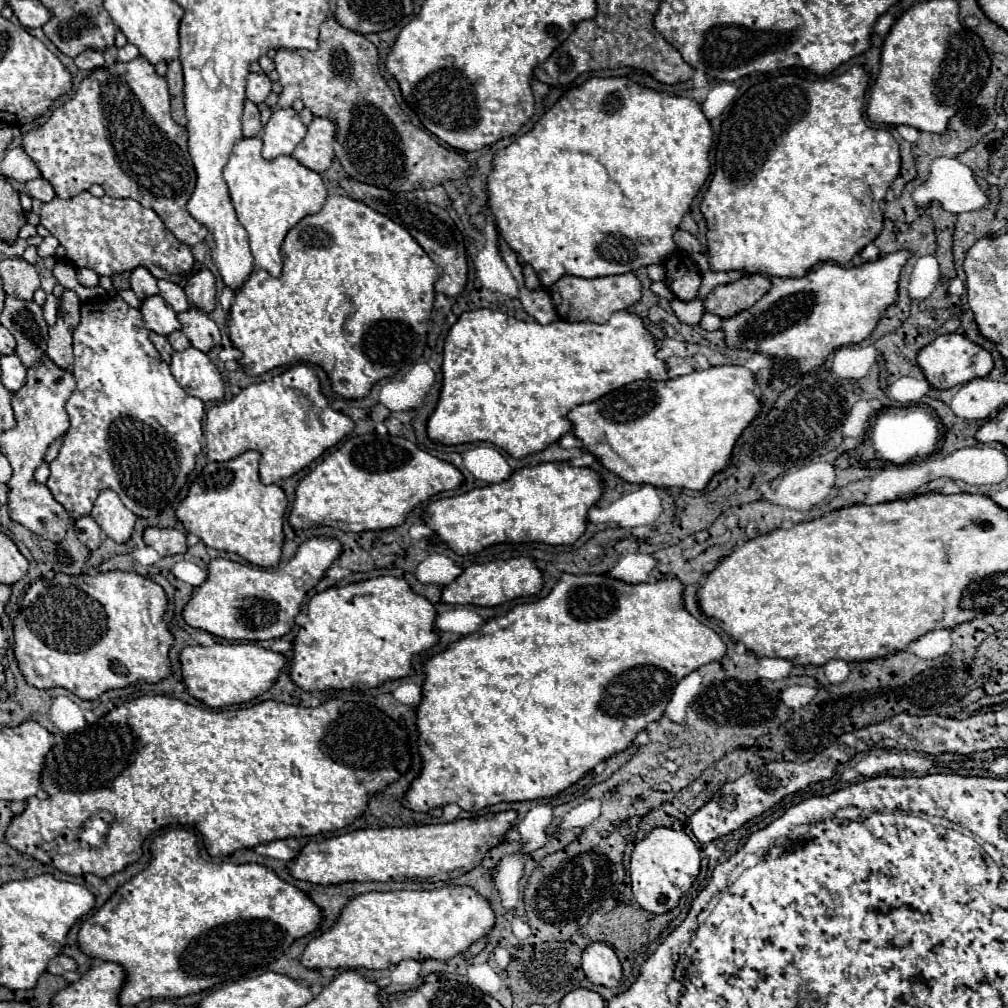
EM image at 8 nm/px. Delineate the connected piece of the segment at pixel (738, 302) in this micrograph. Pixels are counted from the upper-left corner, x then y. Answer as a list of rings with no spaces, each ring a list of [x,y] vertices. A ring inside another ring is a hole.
[[[760,275],[742,277],[728,285],[718,285],[706,299],[706,311],[718,317],[732,317],[738,311],[750,309],[770,287],[770,279]]]

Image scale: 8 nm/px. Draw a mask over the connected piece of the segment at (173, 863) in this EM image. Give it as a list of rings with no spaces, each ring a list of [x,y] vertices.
[[[170,829],[162,835],[158,835],[152,843],[152,849],[150,849],[150,861],[148,865],[138,873],[134,875],[130,881],[126,881],[122,885],[122,897],[118,893],[112,893],[110,899],[94,913],[90,915],[88,919],[82,921],[80,925],[80,931],[78,931],[78,947],[82,953],[86,953],[88,957],[94,957],[94,959],[102,959],[102,961],[112,961],[112,963],[118,963],[124,967],[126,971],[126,981],[120,989],[120,995],[118,995],[118,1003],[120,1005],[136,1005],[144,999],[176,999],[176,997],[184,997],[184,995],[192,995],[192,993],[200,993],[204,989],[210,989],[214,985],[222,985],[222,983],[232,983],[232,981],[238,981],[242,977],[246,977],[248,973],[252,973],[254,969],[258,967],[266,967],[268,963],[274,961],[274,955],[276,959],[292,945],[294,939],[298,937],[304,937],[308,933],[312,933],[318,923],[322,919],[322,913],[320,909],[308,899],[308,895],[304,895],[300,889],[296,889],[294,885],[278,879],[274,875],[272,869],[268,867],[262,867],[262,865],[256,865],[256,863],[246,863],[246,865],[232,865],[232,863],[206,863],[200,853],[198,853],[198,845],[196,845],[196,835],[194,831],[188,831],[188,829]]]

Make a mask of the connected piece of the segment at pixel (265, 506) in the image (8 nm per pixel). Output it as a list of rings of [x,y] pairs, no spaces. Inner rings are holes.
[[[246,451],[240,457],[230,459],[226,463],[208,463],[202,469],[202,473],[194,479],[194,483],[190,485],[186,499],[178,505],[176,519],[186,527],[188,533],[196,535],[204,545],[212,549],[234,553],[258,567],[276,567],[280,563],[280,549],[284,541],[282,523],[284,523],[288,499],[278,485],[260,483],[258,461],[260,461],[258,451]]]

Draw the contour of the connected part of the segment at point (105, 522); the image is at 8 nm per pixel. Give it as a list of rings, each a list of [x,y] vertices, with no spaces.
[[[112,489],[100,491],[92,507],[92,517],[96,519],[100,529],[118,543],[124,543],[130,539],[136,523],[136,515],[132,515],[132,511],[124,507],[120,497]]]

